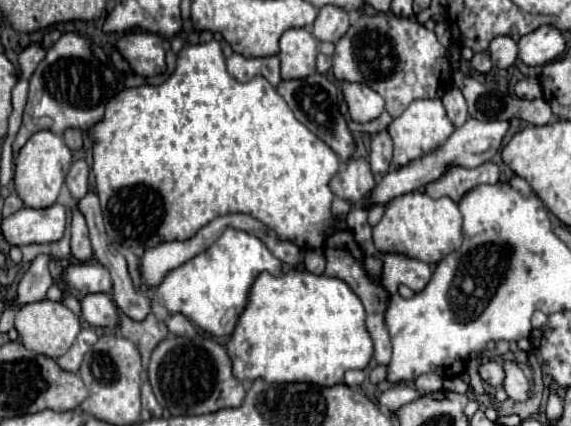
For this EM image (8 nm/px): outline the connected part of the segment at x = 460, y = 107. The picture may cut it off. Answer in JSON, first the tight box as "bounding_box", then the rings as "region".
{"bounding_box":[443,89,467,127],"region":[[[451,89],[447,95],[443,95],[443,107],[455,127],[461,127],[467,121],[467,103],[459,89]]]}

